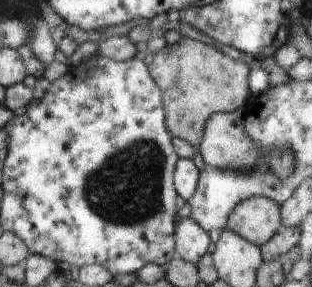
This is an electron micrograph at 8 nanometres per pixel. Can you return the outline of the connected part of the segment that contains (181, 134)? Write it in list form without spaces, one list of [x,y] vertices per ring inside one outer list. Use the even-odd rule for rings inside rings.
[[[182,38],[182,44],[180,41],[173,44],[166,43],[162,49],[153,54],[148,69],[157,85],[163,90],[165,121],[168,123],[168,129],[174,137],[189,142],[197,151],[205,136],[205,126],[209,118],[213,114],[234,112],[246,102],[250,94],[249,64],[228,58],[219,48],[210,48],[209,40],[202,38],[198,40]]]

